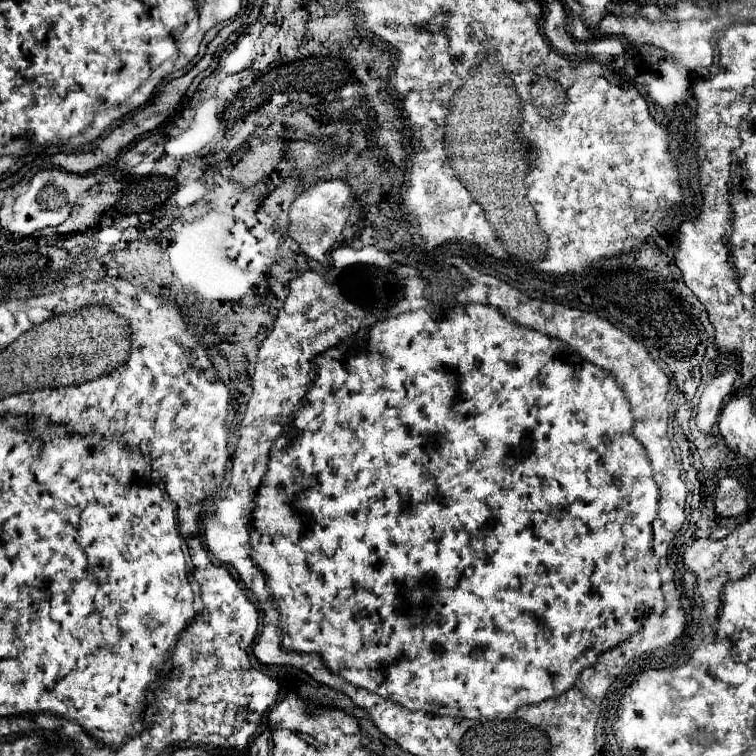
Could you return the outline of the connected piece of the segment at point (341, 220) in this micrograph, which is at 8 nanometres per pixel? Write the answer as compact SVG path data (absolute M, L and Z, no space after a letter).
M317 179L313 185L309 185L303 193L295 197L289 209L289 237L295 239L301 247L301 251L319 261L321 265L329 265L329 253L335 245L337 237L345 229L345 223L349 219L351 207L351 187L343 179Z

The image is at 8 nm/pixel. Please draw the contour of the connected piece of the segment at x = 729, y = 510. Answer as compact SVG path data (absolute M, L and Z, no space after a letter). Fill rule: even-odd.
M735 477L721 479L717 487L717 499L715 499L717 513L721 517L735 517L739 513L747 511L747 491ZM725 489L731 489L731 493L725 493Z

